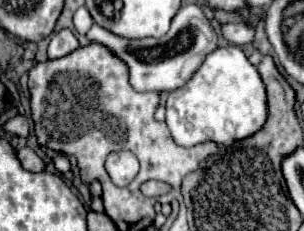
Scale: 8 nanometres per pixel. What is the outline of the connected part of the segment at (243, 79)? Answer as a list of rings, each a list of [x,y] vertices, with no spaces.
[[[229,44],[215,48],[191,80],[169,94],[165,110],[165,122],[175,144],[185,148],[207,140],[227,144],[247,138],[263,126],[267,120],[267,96],[257,68],[247,60],[239,46]]]

